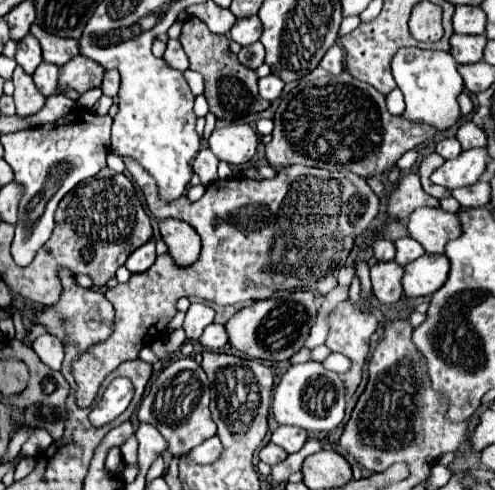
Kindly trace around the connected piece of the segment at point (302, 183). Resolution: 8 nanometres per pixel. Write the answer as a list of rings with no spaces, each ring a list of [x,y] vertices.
[[[124,160],[126,170],[132,174],[136,184],[140,186],[146,204],[150,212],[158,218],[178,218],[188,222],[198,236],[202,238],[202,252],[200,258],[188,266],[178,268],[174,262],[170,262],[170,254],[162,254],[156,258],[152,268],[144,274],[132,274],[132,278],[126,284],[118,284],[116,288],[106,292],[106,298],[112,302],[116,320],[114,320],[114,332],[108,340],[94,344],[84,354],[80,354],[72,362],[72,376],[76,380],[76,404],[78,408],[92,406],[96,392],[102,384],[102,380],[118,368],[122,362],[136,360],[138,352],[144,346],[150,346],[154,340],[162,338],[166,334],[168,322],[176,314],[176,302],[182,296],[196,296],[208,302],[216,302],[220,306],[236,304],[242,300],[264,300],[274,296],[282,290],[316,290],[320,296],[328,294],[332,288],[338,286],[336,272],[344,266],[354,240],[366,232],[370,222],[378,214],[378,196],[368,188],[366,180],[352,174],[352,172],[330,172],[320,168],[308,168],[308,166],[286,166],[278,172],[272,180],[250,180],[250,178],[230,178],[230,180],[216,180],[210,184],[204,192],[204,196],[198,202],[188,202],[186,196],[180,196],[172,202],[164,202],[158,196],[156,180],[140,164],[134,160]]]

